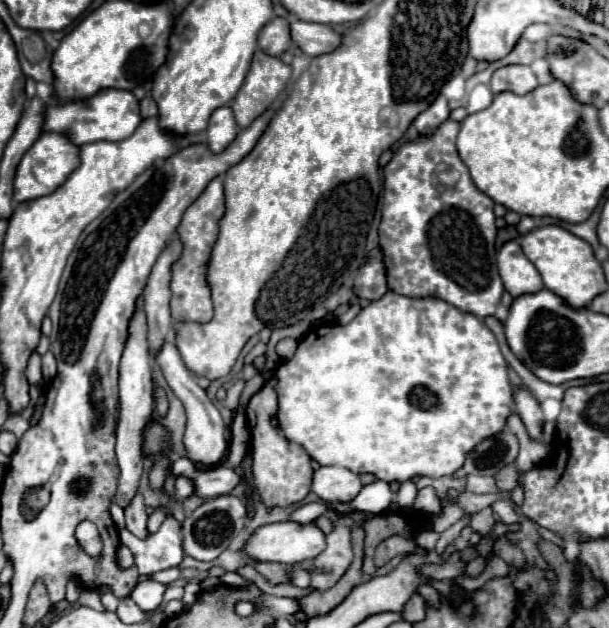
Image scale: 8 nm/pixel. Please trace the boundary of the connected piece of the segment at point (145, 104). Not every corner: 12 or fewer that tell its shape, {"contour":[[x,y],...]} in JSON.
{"contour":[[150,96],[140,102],[142,118],[158,114],[156,102]]}

